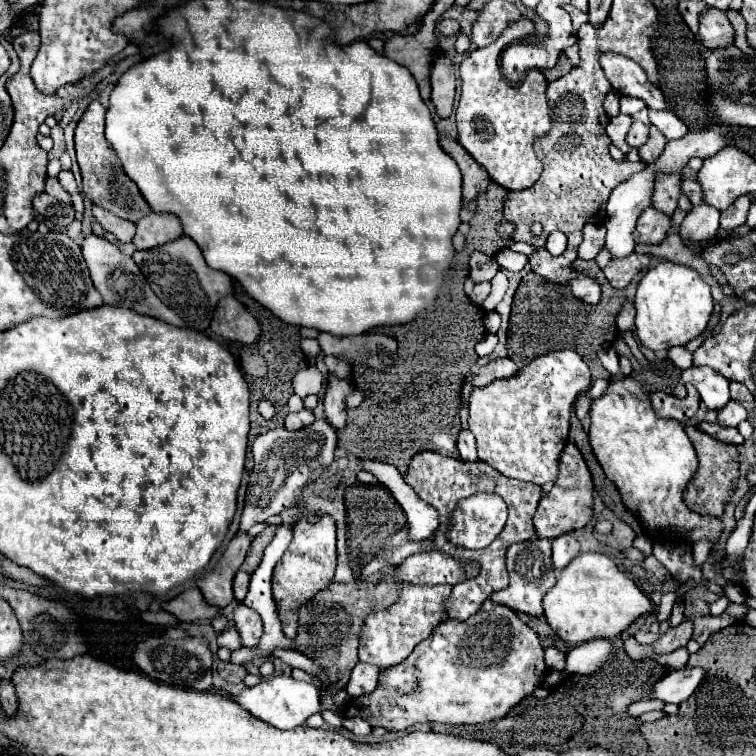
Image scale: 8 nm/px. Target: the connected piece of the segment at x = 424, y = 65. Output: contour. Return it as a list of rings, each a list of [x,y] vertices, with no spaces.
[[[430,13],[424,17],[422,29],[418,33],[406,35],[406,37],[394,35],[384,45],[384,55],[404,65],[412,73],[412,77],[420,87],[420,97],[424,101],[430,99],[430,77],[428,77],[430,53],[432,53],[432,47],[438,47],[434,39],[434,29],[432,29],[434,25],[436,25],[436,17]]]

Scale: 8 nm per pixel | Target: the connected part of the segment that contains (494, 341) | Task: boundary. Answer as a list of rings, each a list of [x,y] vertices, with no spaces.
[[[486,335],[486,337],[476,345],[478,357],[488,357],[488,355],[492,355],[492,351],[496,349],[496,345],[498,345],[498,337],[496,337],[496,335]]]

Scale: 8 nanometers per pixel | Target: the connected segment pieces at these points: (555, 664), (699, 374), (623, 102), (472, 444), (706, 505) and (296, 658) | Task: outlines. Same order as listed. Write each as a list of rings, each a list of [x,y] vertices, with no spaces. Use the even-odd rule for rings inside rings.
[[[554,647],[545,649],[544,660],[549,669],[561,671],[565,667],[566,655]]]
[[[690,367],[682,373],[682,379],[692,383],[700,393],[700,399],[706,403],[710,411],[720,411],[730,401],[728,379],[720,377],[714,369],[708,367]]]
[[[626,95],[620,97],[620,111],[622,111],[624,115],[636,115],[636,113],[642,111],[642,109],[646,109],[646,103],[644,103],[642,99],[626,97]]]
[[[462,429],[460,431],[460,435],[458,435],[458,451],[460,451],[460,459],[462,461],[468,461],[468,463],[478,461],[476,439],[474,439],[474,433],[470,429]]]
[[[692,425],[686,427],[686,433],[688,433],[688,437],[696,449],[700,465],[698,465],[696,475],[692,477],[692,481],[686,487],[684,503],[688,505],[690,511],[696,511],[700,515],[722,517],[724,507],[726,507],[730,495],[734,493],[736,481],[738,481],[738,459],[740,459],[738,449],[736,449],[736,445],[728,445],[728,443],[720,443],[720,441],[712,439],[710,435],[702,433],[700,429],[696,429]]]
[[[278,648],[274,650],[274,657],[282,660],[292,668],[303,670],[310,675],[322,676],[324,674],[324,671],[311,659],[297,651]]]

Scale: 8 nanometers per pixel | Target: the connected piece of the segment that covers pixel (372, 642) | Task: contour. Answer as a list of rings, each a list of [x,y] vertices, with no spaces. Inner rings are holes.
[[[400,581],[398,587],[400,595],[396,603],[384,611],[372,611],[366,617],[360,633],[360,661],[372,663],[380,669],[402,663],[414,651],[414,647],[442,623],[442,619],[446,617],[444,601],[452,593],[450,585],[414,585],[408,581]]]

